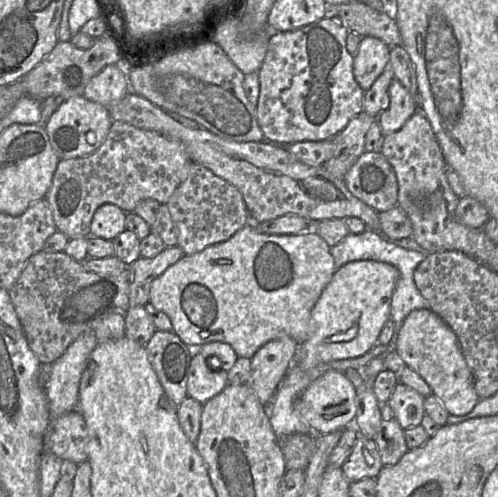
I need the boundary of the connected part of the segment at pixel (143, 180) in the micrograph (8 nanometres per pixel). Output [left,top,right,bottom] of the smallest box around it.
[45,121,191,239]

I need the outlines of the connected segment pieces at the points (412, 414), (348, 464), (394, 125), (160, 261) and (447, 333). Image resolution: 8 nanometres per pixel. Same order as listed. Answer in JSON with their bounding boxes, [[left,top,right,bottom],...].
[[387,383,425,430],[341,435,383,481],[377,78,418,136],[125,246,184,307],[394,309,480,415]]

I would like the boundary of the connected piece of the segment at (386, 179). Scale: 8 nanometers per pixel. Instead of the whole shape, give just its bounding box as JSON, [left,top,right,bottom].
[343,151,397,212]

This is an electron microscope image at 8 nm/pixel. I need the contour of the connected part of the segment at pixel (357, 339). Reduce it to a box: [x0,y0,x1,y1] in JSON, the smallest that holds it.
[297,260,399,370]

